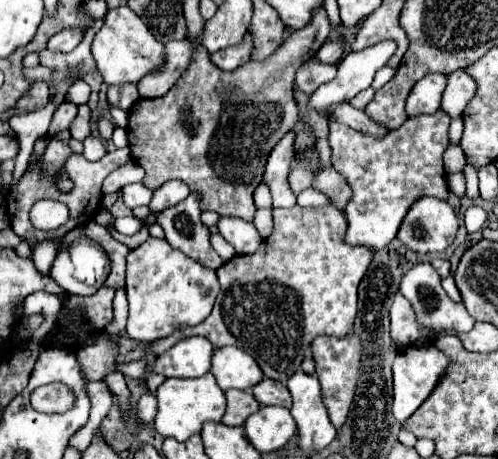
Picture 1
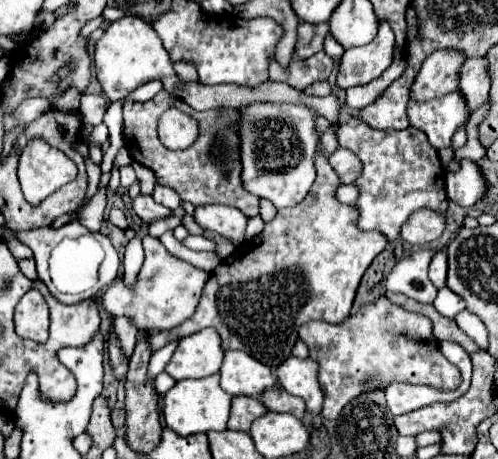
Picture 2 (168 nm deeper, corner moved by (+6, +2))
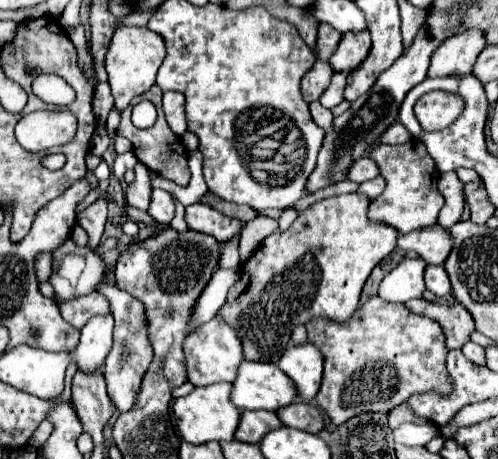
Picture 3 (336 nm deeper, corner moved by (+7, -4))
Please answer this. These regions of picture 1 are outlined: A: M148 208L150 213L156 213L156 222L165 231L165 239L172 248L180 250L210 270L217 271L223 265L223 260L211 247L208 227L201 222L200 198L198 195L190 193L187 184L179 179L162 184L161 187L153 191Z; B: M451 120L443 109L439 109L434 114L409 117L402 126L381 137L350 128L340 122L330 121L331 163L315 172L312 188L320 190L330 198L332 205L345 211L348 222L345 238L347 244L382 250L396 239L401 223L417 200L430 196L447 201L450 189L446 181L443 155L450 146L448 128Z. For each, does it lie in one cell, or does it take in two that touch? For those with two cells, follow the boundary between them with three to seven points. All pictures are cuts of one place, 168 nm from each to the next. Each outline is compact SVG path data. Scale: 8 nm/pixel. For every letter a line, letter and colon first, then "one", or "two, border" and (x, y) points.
A: two, border (190, 193), (179, 202), (156, 213)
B: two, border (330, 164), (346, 179), (351, 191), (344, 209)

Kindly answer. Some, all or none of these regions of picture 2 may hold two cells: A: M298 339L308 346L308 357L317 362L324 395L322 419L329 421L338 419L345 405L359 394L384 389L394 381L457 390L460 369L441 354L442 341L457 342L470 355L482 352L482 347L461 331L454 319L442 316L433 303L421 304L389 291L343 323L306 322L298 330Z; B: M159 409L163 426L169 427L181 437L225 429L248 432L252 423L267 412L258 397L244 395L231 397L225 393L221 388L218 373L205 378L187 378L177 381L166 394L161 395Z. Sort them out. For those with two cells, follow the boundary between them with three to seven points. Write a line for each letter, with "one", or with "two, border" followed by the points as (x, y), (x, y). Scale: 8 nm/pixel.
A: two, border (383, 295), (396, 305), (426, 317), (430, 321), (432, 335), (440, 342)
B: two, border (232, 397), (229, 413), (226, 428)

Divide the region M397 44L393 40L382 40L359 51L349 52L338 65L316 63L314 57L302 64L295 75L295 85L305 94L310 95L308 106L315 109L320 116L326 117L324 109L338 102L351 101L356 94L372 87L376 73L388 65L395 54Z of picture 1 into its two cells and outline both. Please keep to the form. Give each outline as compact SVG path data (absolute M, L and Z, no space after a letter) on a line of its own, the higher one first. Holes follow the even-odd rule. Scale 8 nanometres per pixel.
M382 40L378 44L369 45L369 47L364 48L359 51L349 52L340 63L336 65L337 72L336 76L331 82L326 82L317 88L314 94L310 94L310 99L308 106L315 109L320 116L326 117L324 109L326 107L332 106L332 104L337 104L338 102L351 101L356 94L372 87L372 83L376 73L380 68L388 65L389 59L393 54L395 54L397 44L393 40Z
M314 57L302 64L295 75L295 85L305 94L314 94L317 88L331 82L336 76L336 65L316 63Z

